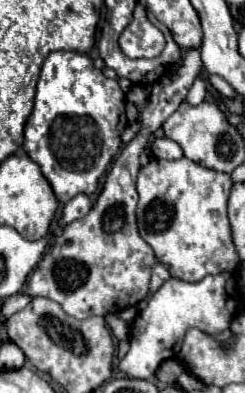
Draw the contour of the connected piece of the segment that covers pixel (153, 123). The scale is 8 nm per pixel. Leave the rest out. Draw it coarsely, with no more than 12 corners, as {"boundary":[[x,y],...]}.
{"boundary":[[200,48],[152,86],[140,130],[86,218],[24,294],[84,320],[148,296],[156,256],[136,226],[138,156],[184,102]]}

